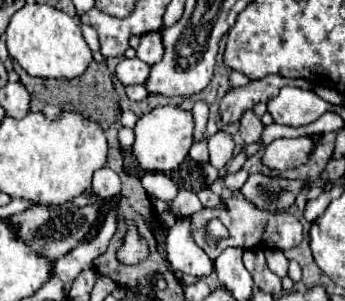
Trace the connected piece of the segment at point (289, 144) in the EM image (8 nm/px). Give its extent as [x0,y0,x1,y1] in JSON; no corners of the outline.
[264,136,316,170]

